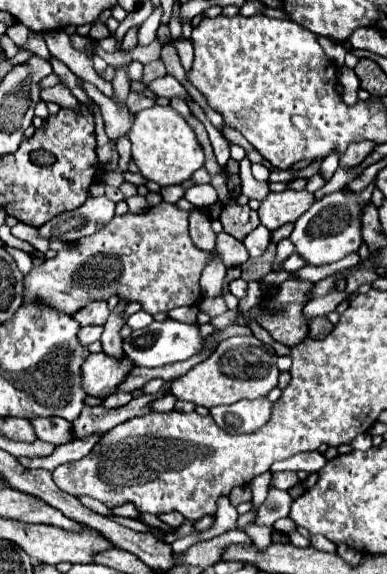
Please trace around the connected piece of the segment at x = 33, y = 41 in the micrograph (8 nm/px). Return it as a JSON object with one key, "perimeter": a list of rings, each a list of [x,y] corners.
{"perimeter":[[[29,33],[29,41],[27,41],[27,49],[31,49],[35,55],[39,55],[39,57],[43,57],[43,59],[51,59],[53,55],[49,53],[49,49],[47,49],[47,45],[45,45],[45,39],[43,39],[43,35],[39,35],[39,33]]]}

